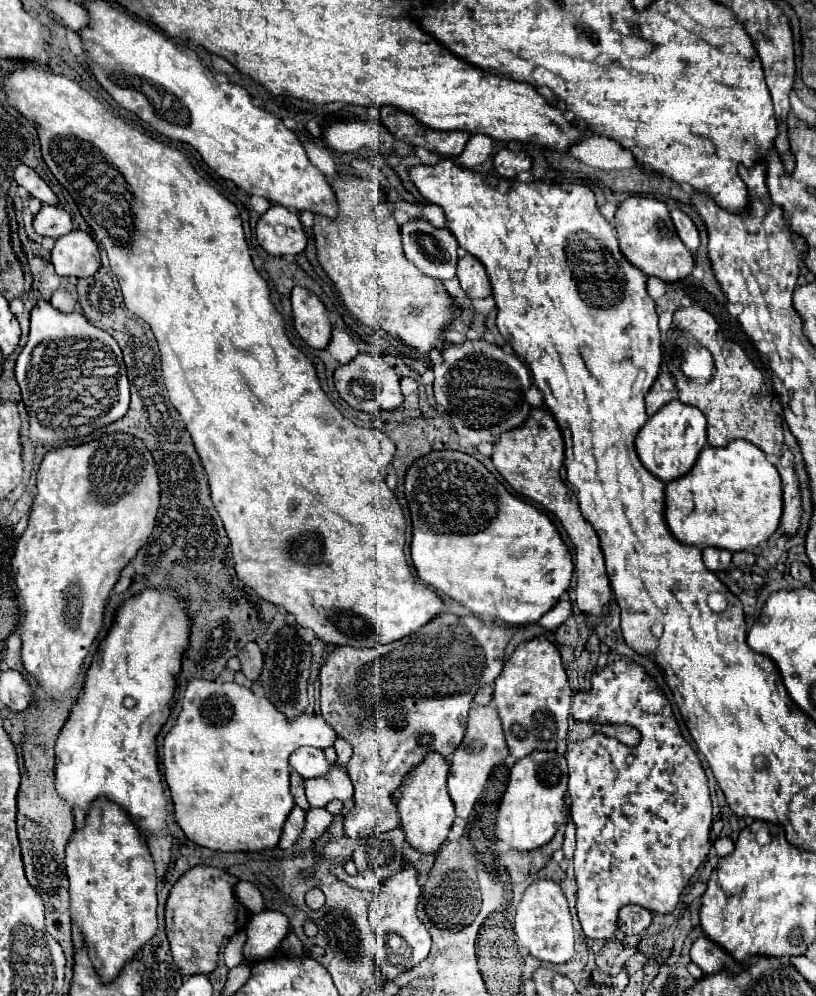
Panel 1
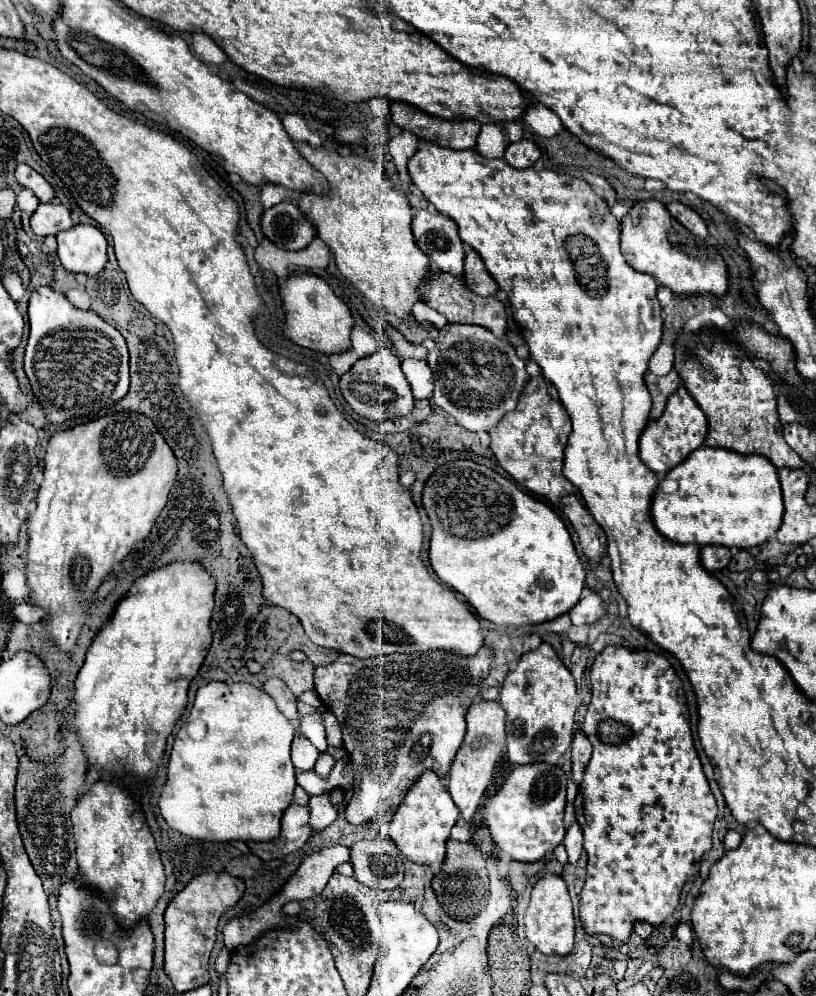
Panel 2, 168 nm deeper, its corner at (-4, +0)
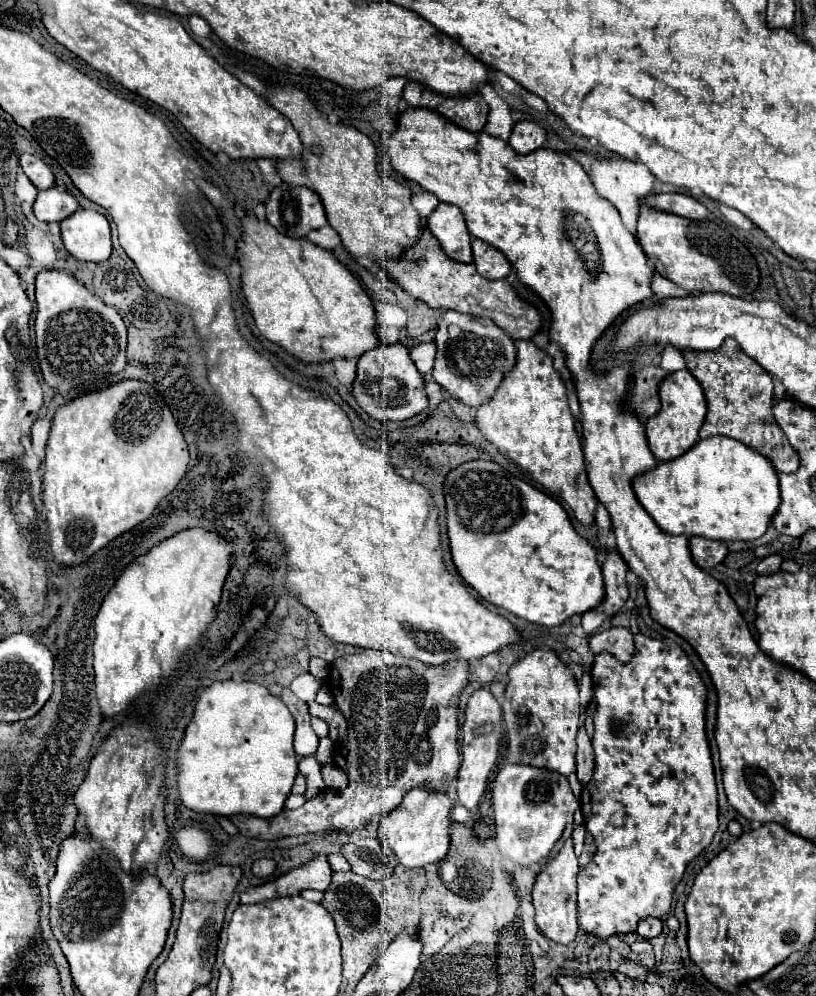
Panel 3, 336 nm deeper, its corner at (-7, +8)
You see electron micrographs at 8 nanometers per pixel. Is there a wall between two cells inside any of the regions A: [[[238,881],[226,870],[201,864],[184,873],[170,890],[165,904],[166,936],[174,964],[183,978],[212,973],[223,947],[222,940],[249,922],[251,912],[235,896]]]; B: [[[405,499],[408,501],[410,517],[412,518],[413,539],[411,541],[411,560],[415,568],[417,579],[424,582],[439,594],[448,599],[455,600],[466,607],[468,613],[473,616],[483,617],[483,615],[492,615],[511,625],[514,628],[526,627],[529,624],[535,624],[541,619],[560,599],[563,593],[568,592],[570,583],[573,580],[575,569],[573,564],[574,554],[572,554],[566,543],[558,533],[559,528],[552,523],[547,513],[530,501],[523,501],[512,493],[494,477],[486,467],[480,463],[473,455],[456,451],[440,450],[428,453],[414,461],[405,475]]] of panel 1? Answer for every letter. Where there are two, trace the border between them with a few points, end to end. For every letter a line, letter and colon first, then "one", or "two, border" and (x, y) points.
A: one
B: one

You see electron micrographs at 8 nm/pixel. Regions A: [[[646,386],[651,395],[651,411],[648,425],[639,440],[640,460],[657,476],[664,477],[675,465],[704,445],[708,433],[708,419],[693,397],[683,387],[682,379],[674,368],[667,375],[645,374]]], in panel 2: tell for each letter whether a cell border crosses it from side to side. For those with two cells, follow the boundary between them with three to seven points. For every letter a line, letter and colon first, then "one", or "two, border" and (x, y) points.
A: two, border (682, 386), (667, 399), (661, 414), (657, 418), (649, 420)

